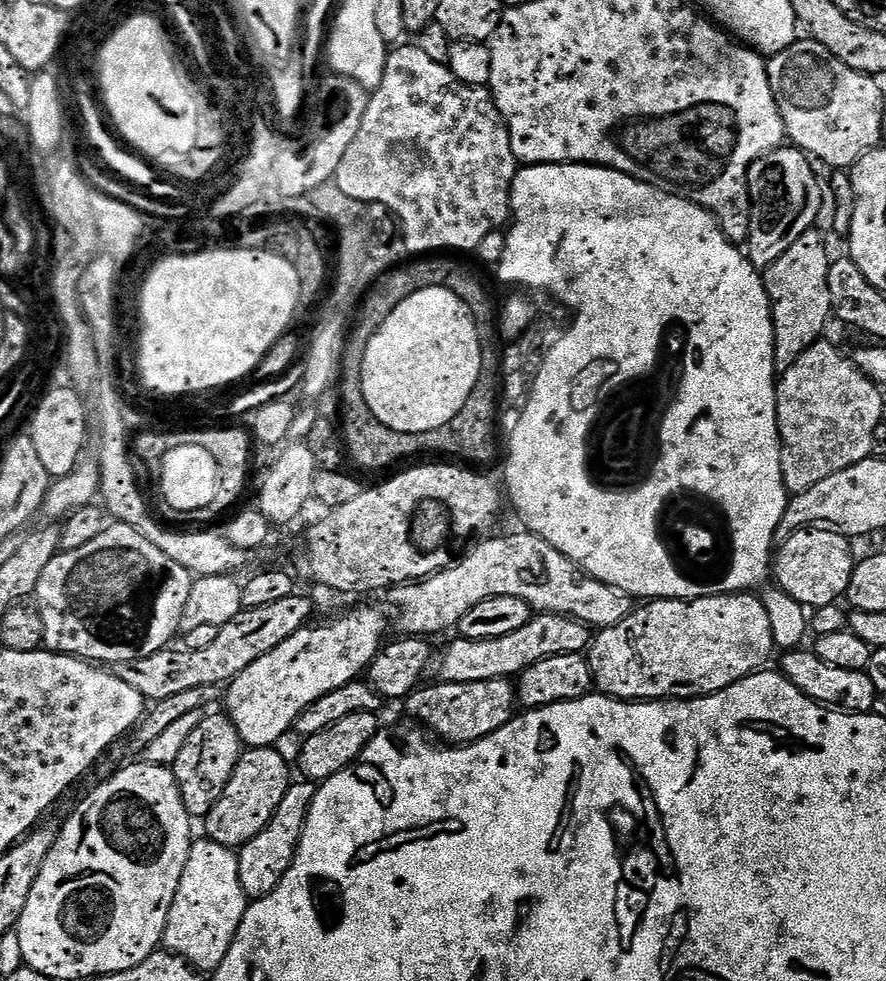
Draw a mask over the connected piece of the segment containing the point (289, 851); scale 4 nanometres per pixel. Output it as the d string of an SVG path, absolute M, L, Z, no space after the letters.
M312 782L299 783L289 783L286 798L282 798L272 821L251 842L239 849L238 878L242 882L242 890L250 898L259 898L273 892L278 882L282 882L286 870L290 870L296 852L300 849L300 839L310 814L310 806L316 797L317 785Z

